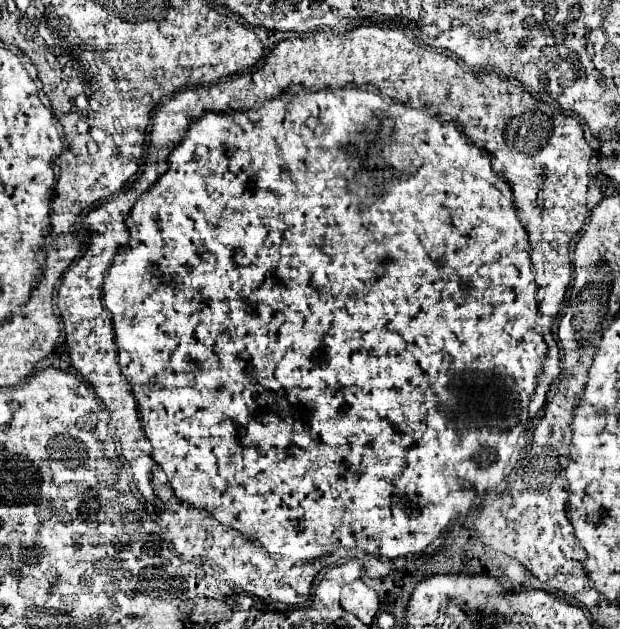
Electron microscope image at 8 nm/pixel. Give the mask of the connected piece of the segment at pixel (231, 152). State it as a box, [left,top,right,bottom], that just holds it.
[45,25,599,599]

